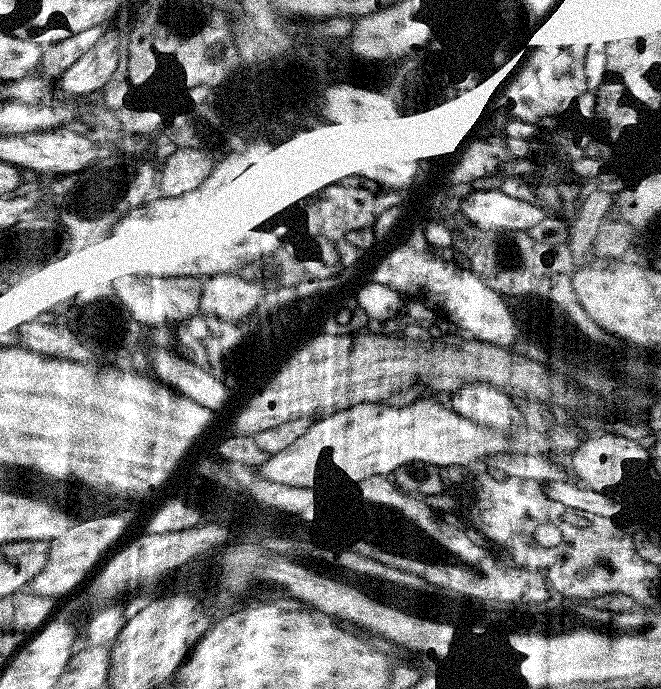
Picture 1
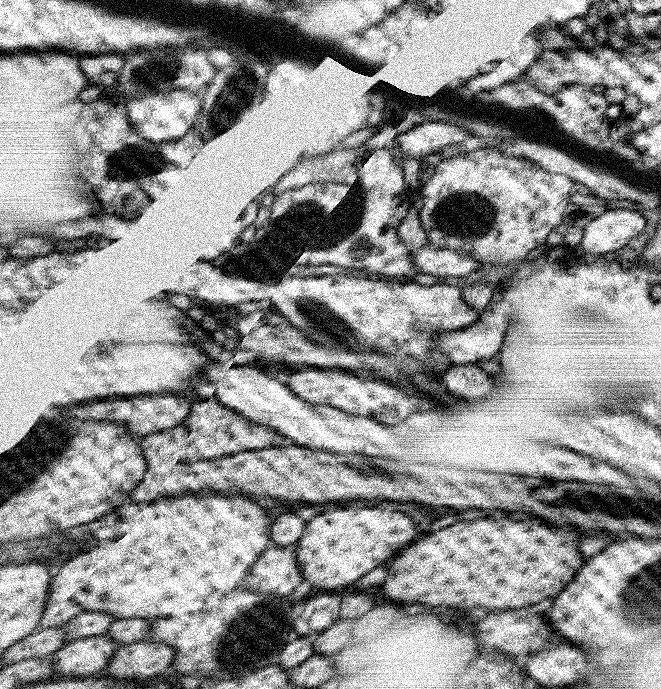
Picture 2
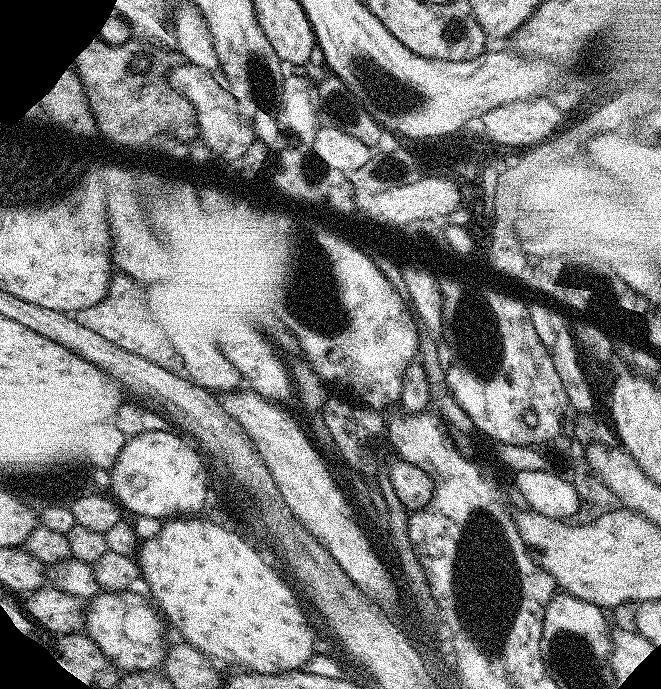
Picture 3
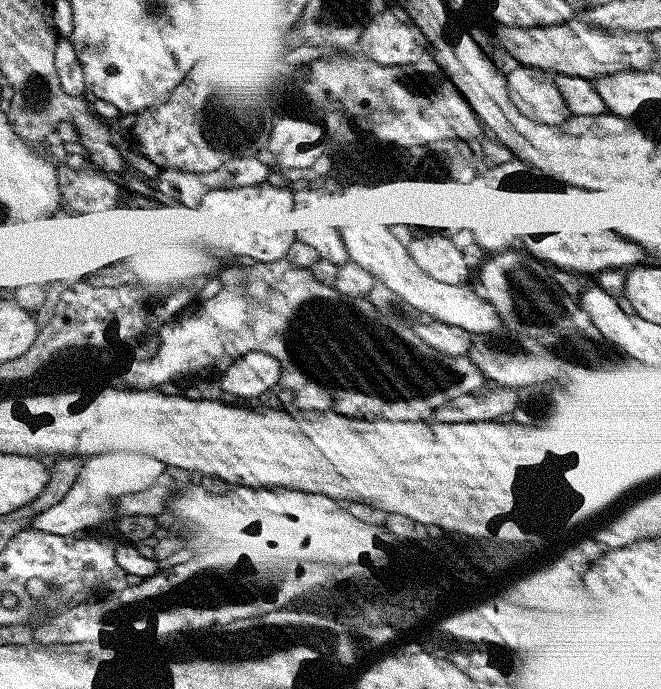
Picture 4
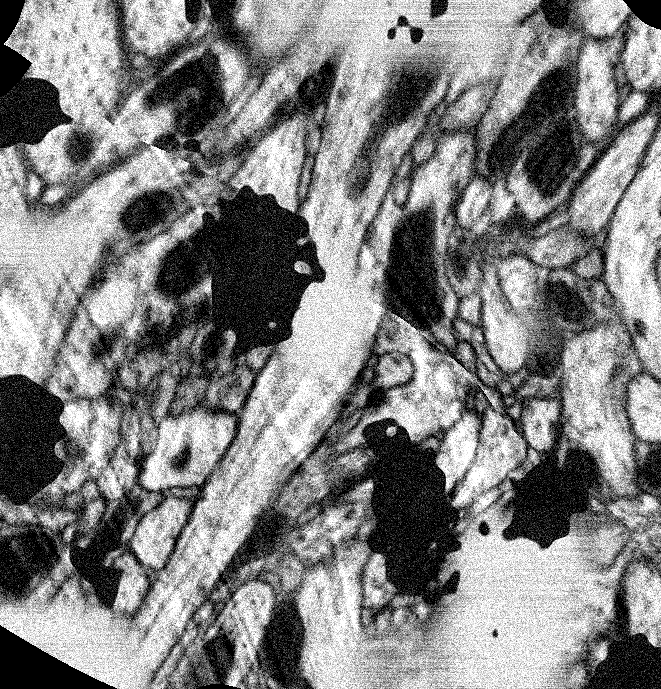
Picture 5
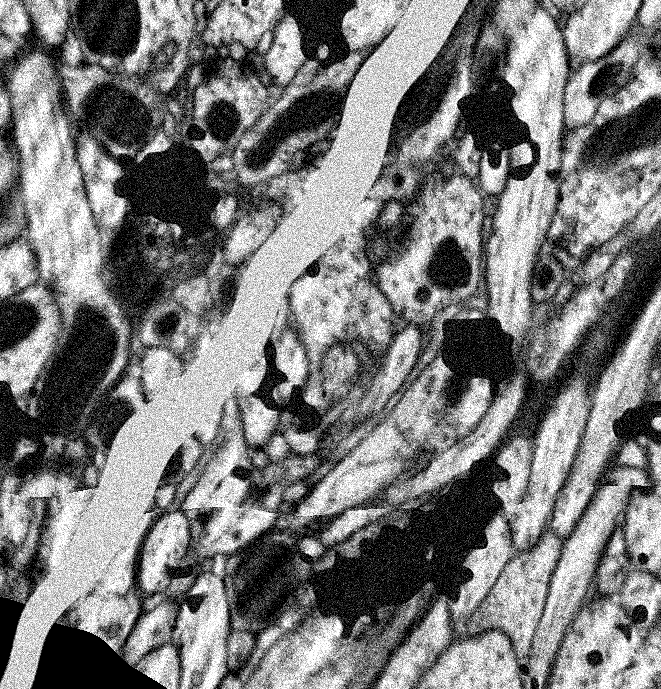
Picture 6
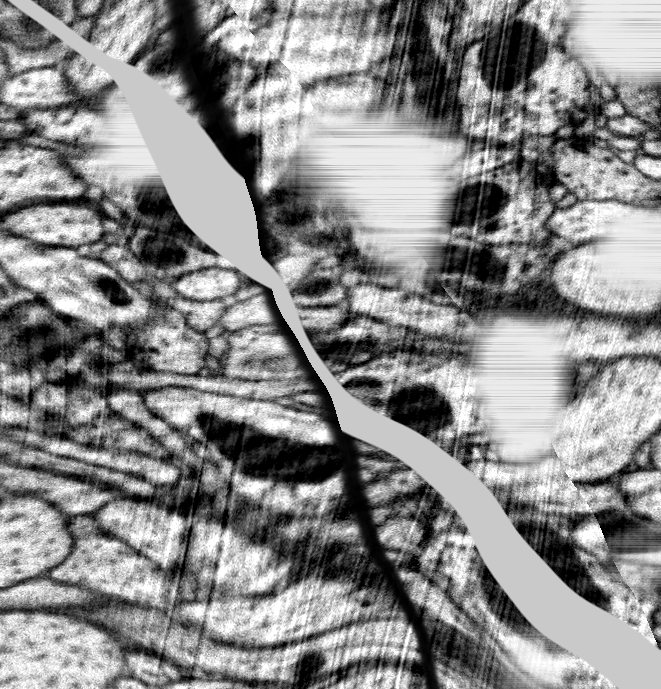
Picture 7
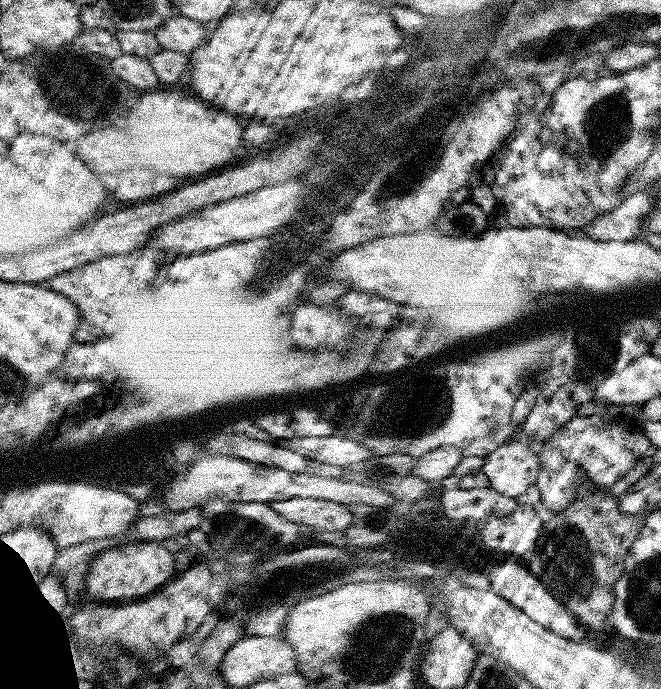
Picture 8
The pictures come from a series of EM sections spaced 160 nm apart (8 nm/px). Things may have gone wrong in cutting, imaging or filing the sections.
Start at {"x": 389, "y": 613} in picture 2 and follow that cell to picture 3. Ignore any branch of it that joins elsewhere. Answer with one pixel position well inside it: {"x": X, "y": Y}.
{"x": 113, "y": 575}

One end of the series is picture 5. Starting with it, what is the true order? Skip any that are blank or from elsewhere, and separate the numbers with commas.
5, 4, 1, 8, 6, 7, 3, 2

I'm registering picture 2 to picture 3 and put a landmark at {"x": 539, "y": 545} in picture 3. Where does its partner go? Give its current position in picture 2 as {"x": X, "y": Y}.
{"x": 627, "y": 279}

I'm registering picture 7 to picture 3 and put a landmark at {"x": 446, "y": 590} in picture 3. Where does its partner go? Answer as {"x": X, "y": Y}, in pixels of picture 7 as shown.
{"x": 469, "y": 588}

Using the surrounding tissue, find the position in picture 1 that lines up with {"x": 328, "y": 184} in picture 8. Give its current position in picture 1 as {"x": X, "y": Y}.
{"x": 299, "y": 538}

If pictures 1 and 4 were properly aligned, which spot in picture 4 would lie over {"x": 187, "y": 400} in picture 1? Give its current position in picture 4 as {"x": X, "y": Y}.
{"x": 471, "y": 425}

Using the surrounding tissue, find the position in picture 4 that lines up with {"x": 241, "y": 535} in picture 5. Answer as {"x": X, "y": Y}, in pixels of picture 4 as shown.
{"x": 57, "y": 397}

